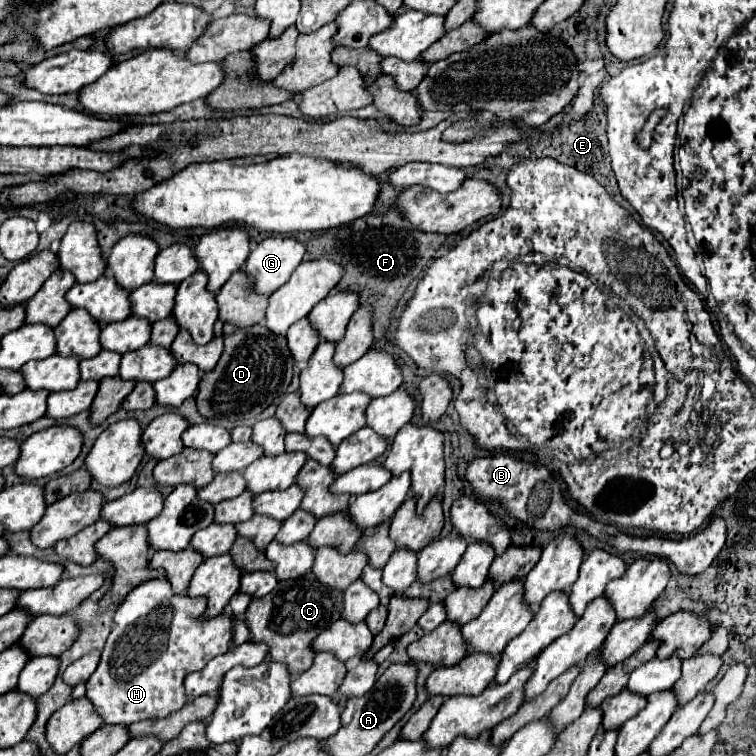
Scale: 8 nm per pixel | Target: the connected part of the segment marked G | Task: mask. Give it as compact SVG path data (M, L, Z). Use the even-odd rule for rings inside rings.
M276 235L260 241L246 261L246 271L252 275L256 291L270 295L282 287L304 259L304 253L304 243L294 237Z

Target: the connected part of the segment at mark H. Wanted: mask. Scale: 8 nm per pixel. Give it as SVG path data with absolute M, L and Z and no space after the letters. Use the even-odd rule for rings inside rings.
M150 579L132 589L124 601L118 605L114 615L114 627L108 635L106 647L102 649L102 659L98 669L88 679L86 697L92 701L96 713L104 723L132 725L144 719L162 719L184 707L188 701L184 679L192 671L200 671L210 659L222 655L232 645L234 635L234 615L220 613L216 617L204 619L206 597L176 595L168 579Z

